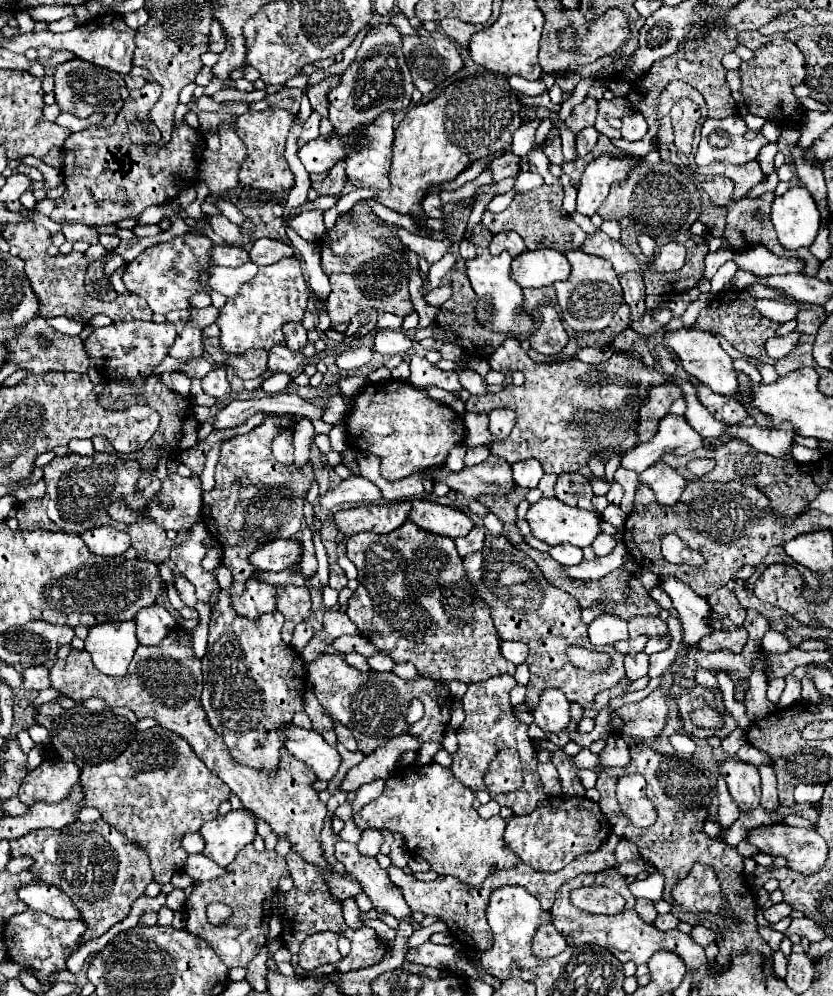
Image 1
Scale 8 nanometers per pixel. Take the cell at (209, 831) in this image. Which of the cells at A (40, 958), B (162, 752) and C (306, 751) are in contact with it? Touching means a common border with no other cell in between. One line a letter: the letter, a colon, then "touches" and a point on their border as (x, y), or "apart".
A: apart
B: touches (207, 822)
C: apart

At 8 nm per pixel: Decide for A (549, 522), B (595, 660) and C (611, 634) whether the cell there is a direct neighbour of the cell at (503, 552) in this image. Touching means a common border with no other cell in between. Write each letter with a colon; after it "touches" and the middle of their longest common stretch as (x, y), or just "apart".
A: apart
B: touches (592, 651)
C: touches (592, 643)

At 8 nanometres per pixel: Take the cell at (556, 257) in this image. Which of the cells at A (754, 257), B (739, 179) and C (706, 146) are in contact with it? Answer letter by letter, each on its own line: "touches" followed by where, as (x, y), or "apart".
A: apart
B: apart
C: apart

